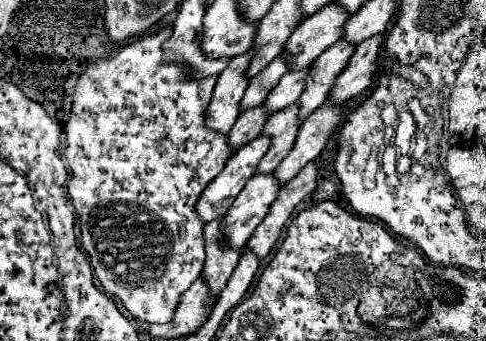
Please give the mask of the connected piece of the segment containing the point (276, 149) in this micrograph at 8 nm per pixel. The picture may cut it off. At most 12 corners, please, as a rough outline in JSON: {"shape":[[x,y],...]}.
{"shape":[[290,104],[268,118],[262,134],[272,136],[258,172],[274,172],[294,148],[302,126],[300,106]]}

